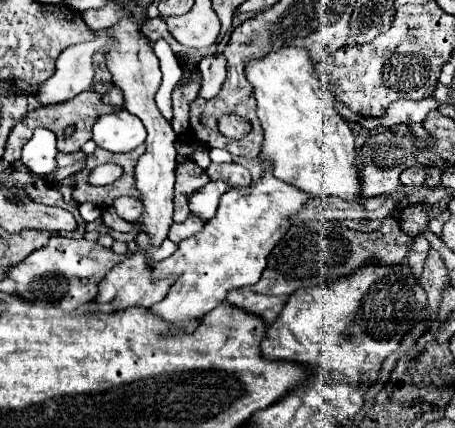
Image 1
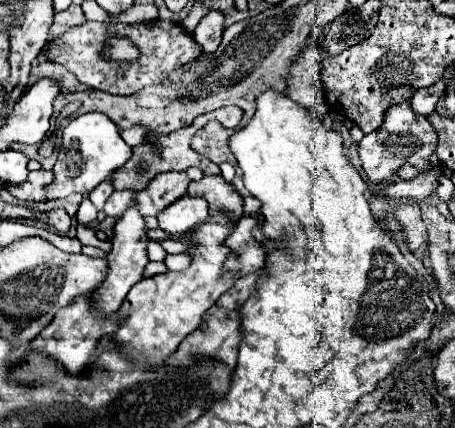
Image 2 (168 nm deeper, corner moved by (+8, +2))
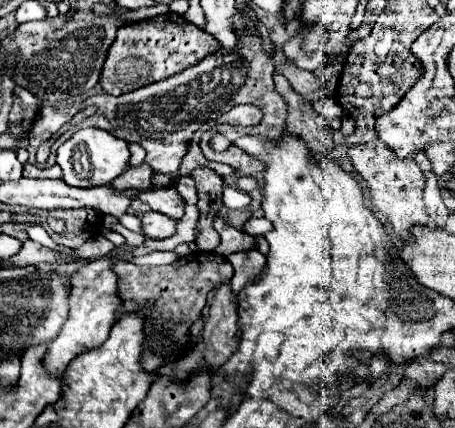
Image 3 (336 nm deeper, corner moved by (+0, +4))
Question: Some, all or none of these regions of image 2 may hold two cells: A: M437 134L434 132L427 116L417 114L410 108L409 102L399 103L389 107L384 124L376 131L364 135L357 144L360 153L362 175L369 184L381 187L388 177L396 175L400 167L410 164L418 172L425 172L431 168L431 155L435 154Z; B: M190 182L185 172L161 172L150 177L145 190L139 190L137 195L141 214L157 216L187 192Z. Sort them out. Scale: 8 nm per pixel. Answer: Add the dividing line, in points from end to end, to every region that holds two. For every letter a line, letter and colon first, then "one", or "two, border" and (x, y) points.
A: one
B: one

